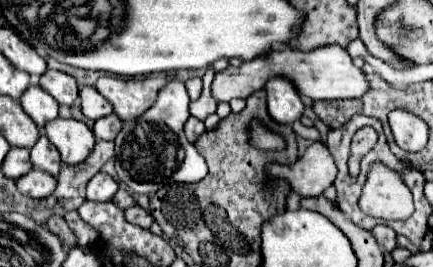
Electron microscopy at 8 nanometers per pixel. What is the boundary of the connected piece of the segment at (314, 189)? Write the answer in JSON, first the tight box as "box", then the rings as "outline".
{"box":[266,142,336,196],"outline":[[[314,142],[292,166],[266,166],[266,174],[270,178],[286,180],[300,196],[320,196],[326,188],[332,186],[332,182],[336,180],[336,172],[336,164],[328,148],[320,142]]]}

